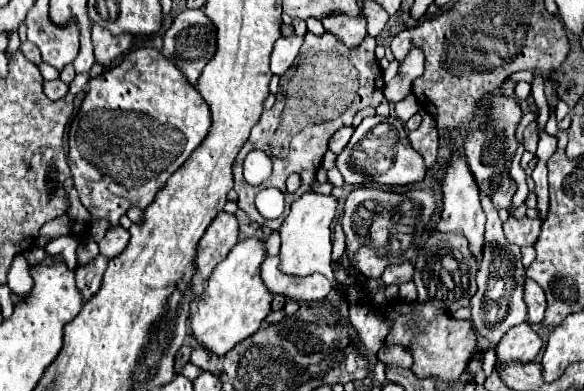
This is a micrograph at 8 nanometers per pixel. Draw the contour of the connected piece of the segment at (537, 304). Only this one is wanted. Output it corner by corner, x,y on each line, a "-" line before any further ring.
526,278
524,280
524,302
528,306
528,322
530,324
538,324
544,318
544,310
546,310
546,300
544,300
544,292
542,288

